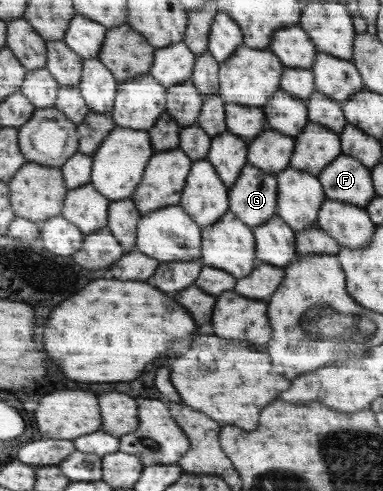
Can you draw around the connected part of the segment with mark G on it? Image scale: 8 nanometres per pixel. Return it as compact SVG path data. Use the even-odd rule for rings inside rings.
M248 163L244 175L240 175L240 183L231 188L231 212L254 229L278 215L278 194L278 176Z

